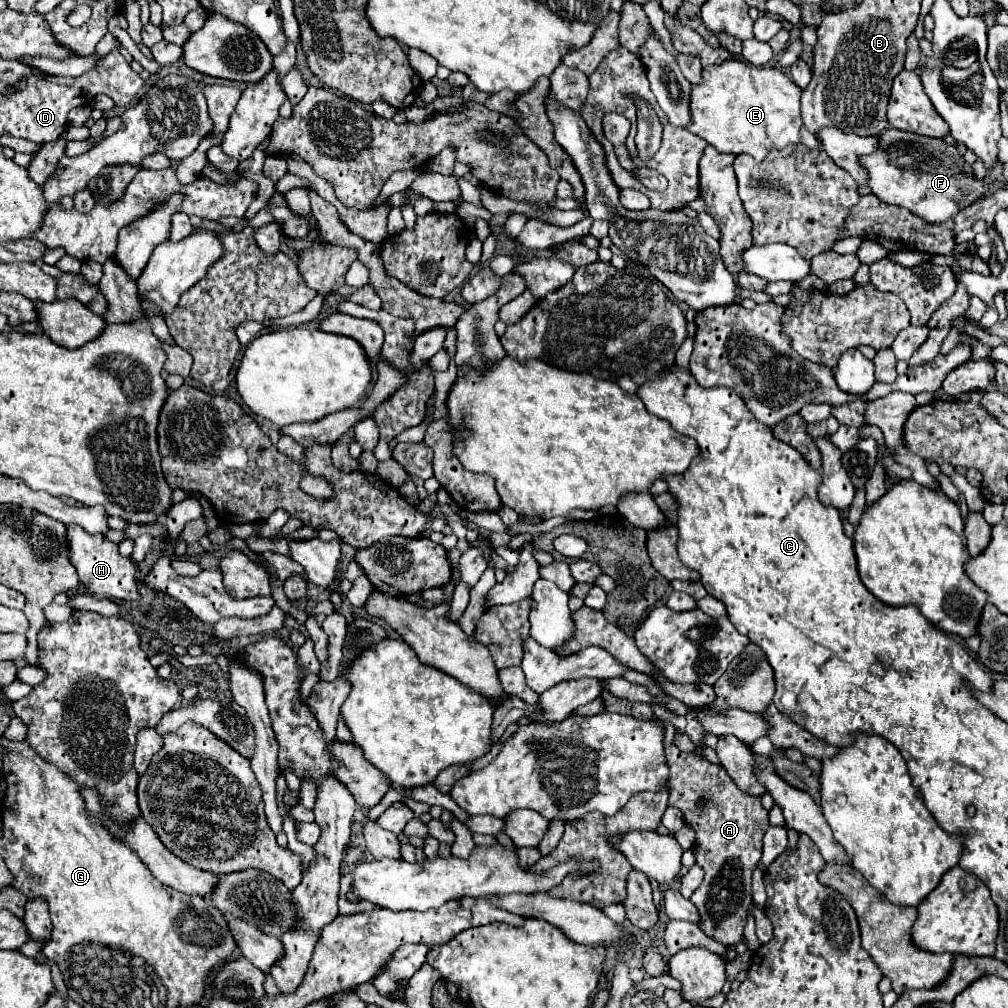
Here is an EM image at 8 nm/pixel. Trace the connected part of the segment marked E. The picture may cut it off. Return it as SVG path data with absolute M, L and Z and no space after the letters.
M725 60L717 66L703 68L703 82L699 86L691 88L691 126L689 130L703 140L707 140L711 146L715 146L721 152L729 154L751 154L757 162L761 162L771 150L783 150L789 144L799 144L801 140L801 94L803 90L783 72L777 68L757 68L749 66L743 60Z

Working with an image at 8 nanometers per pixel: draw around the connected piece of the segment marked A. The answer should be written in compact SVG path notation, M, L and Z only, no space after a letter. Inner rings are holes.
M665 722L665 754L671 768L669 806L685 814L685 822L695 830L697 864L705 868L703 884L693 892L691 902L701 912L699 928L725 946L735 946L743 938L747 908L751 906L751 872L763 854L763 834L769 828L767 810L757 796L737 788L723 766L701 760L695 754L681 752L673 742L675 726ZM705 798L707 806L697 810L697 800Z

